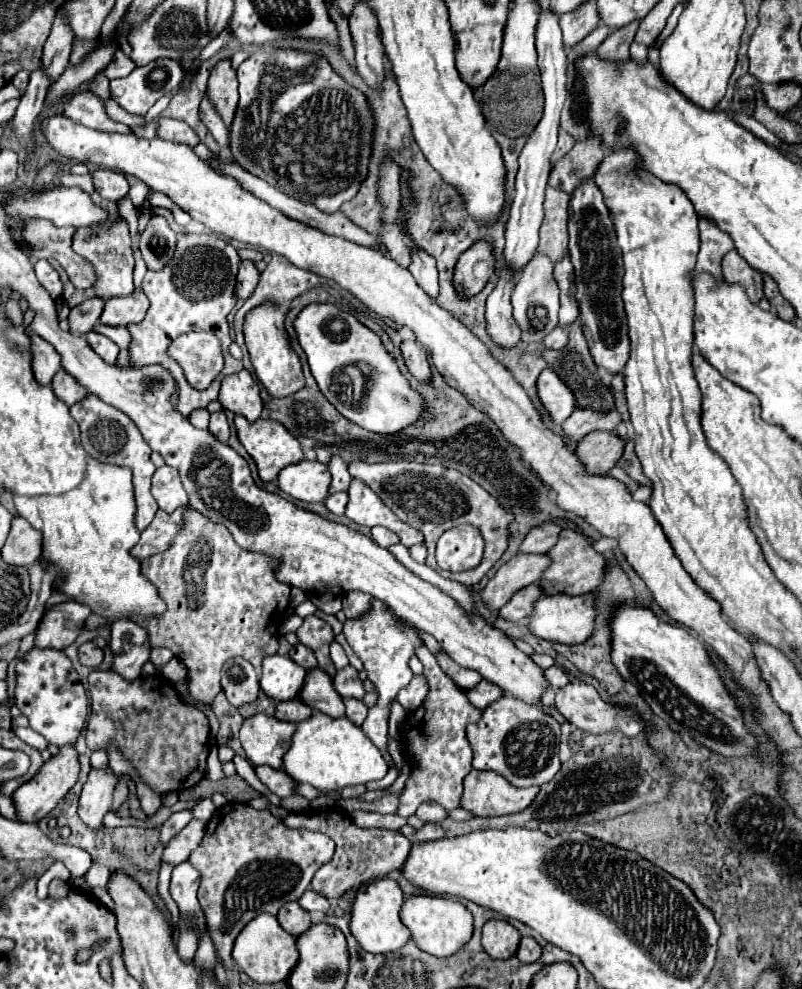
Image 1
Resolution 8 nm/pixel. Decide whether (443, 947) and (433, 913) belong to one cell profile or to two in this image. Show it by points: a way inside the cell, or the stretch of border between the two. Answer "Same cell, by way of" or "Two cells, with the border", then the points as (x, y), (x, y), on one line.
Same cell, by way of (439, 932)

